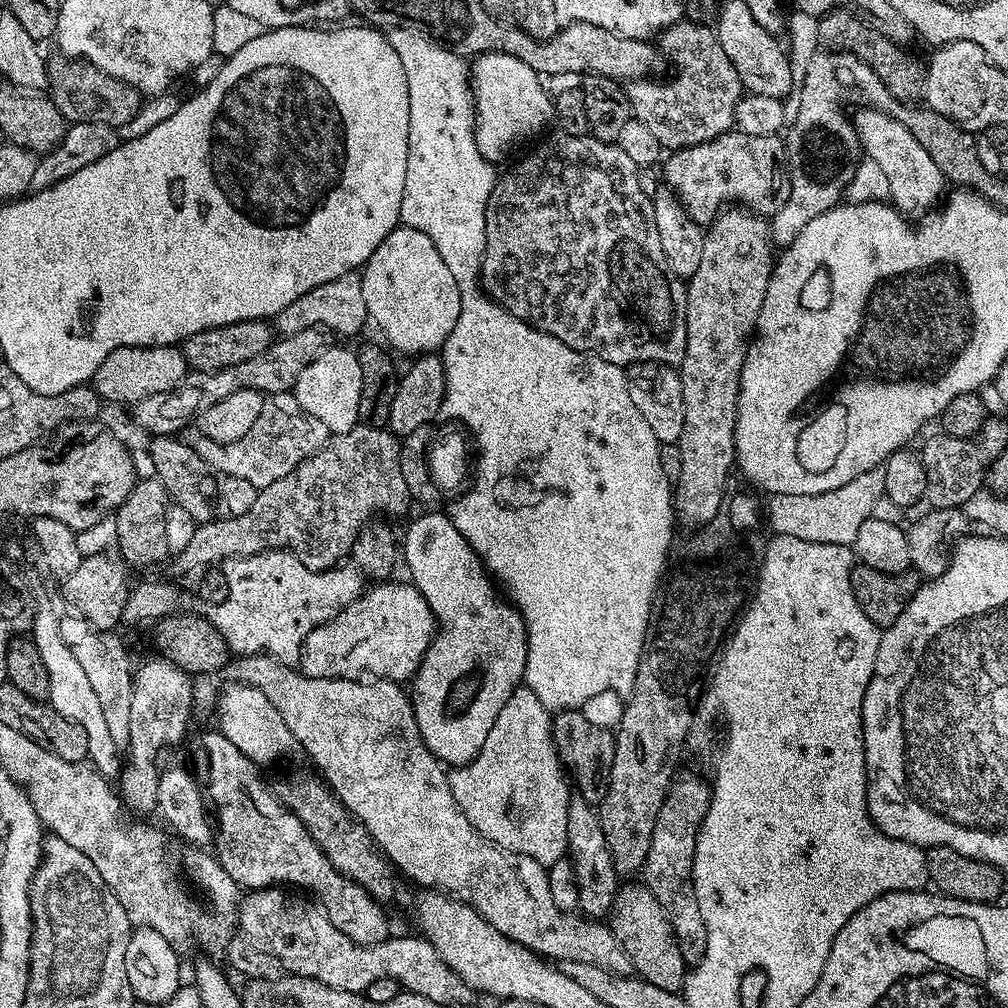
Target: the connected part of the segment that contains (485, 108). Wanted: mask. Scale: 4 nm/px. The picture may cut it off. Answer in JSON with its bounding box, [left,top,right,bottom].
[470,52,554,158]

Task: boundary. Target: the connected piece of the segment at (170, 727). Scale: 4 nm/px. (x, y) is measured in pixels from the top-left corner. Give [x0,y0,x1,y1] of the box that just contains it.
[127,656,195,772]

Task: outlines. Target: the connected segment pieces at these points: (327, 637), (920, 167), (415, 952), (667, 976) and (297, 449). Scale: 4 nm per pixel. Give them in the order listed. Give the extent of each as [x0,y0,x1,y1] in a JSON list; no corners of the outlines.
[[298,582,438,682],[850,107,946,218],[238,886,474,1006],[610,882,686,993],[198,394,329,490]]

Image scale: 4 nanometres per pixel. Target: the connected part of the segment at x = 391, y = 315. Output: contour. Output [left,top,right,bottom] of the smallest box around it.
[360,226,460,354]

